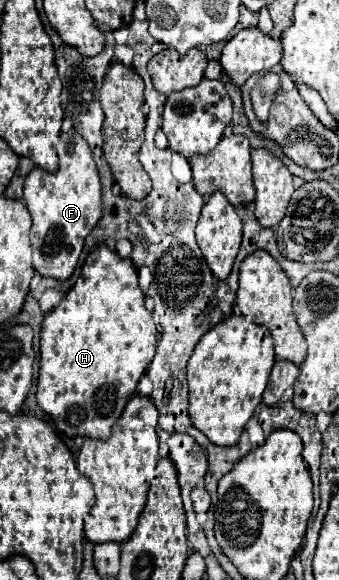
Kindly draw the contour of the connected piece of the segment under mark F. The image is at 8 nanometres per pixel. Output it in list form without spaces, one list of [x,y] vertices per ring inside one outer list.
[[[74,128],[60,134],[58,158],[60,166],[56,172],[46,172],[38,166],[30,170],[24,180],[24,202],[32,216],[30,244],[34,250],[34,268],[42,276],[66,280],[76,268],[86,236],[102,216],[102,200],[100,176],[92,152]]]

